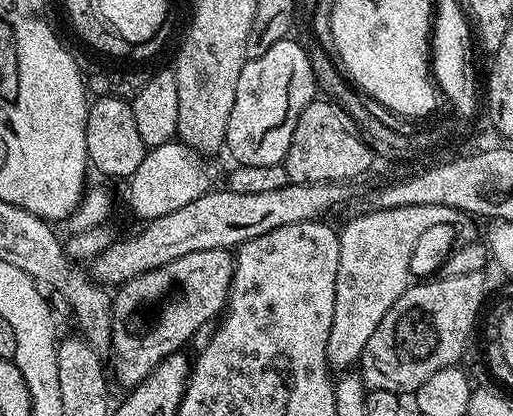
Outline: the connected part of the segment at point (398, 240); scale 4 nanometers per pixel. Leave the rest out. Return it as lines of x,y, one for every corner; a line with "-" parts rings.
404,205
400,209
367,210
339,230
335,308
326,360
331,370
346,371
362,358
364,345
392,305
412,285
410,262
418,242
445,223
458,223
463,212
444,205

